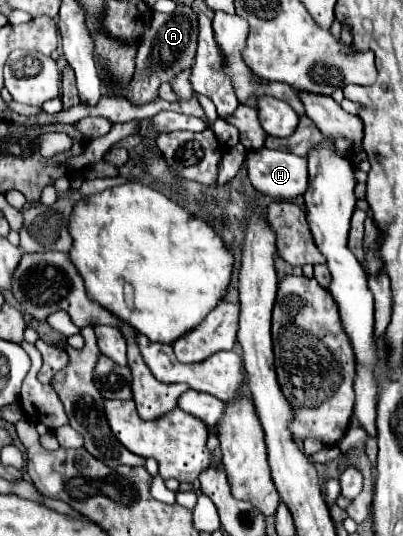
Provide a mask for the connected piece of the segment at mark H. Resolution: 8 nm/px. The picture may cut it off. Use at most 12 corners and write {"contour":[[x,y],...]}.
{"contour":[[256,149],[246,155],[252,187],[292,201],[308,187],[304,157]]}

